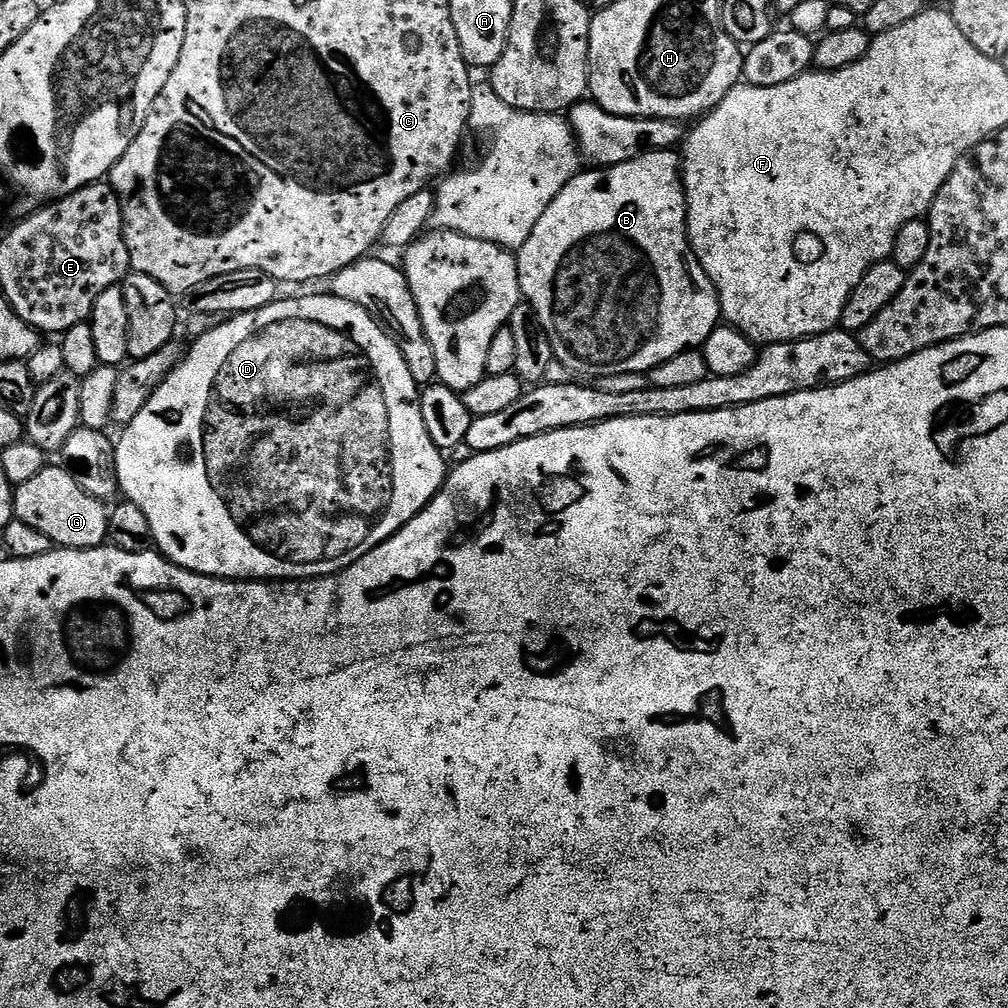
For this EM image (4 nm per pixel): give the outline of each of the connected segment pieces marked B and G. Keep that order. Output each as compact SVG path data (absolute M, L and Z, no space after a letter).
M672 150L647 152L630 162L588 171L592 172L580 172L577 176L575 173L569 179L565 188L554 198L554 202L550 202L542 218L538 218L530 238L526 238L526 242L518 250L516 265L520 295L534 310L537 322L547 334L554 360L567 368L569 373L585 372L590 378L628 373L647 374L678 354L699 349L722 320L718 294L688 244L688 199L684 193L682 160Z
M45 466L30 482L19 485L14 492L15 519L26 522L33 530L46 534L53 545L62 548L98 548L109 539L109 509L105 501L96 500L63 466Z

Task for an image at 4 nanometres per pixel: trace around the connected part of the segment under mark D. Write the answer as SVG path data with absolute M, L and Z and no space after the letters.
M331 294L300 296L297 300L277 298L271 304L267 304L265 308L259 308L253 312L242 312L220 323L224 322L225 324L218 325L213 332L202 333L193 342L192 349L189 352L187 349L186 355L177 364L176 369L158 385L152 397L146 402L146 406L142 406L142 414L138 414L138 418L134 418L134 422L127 424L121 431L124 433L121 434L120 440L118 436L115 441L116 469L123 499L138 506L138 509L146 514L146 519L150 522L150 530L153 531L155 547L160 555L165 560L171 560L178 567L185 568L188 572L197 572L199 576L215 576L218 580L247 580L249 582L312 582L317 578L337 575L354 562L358 562L366 554L370 554L370 550L374 550L380 544L385 544L398 529L411 522L436 497L436 493L444 485L446 479L445 453L436 448L430 434L426 434L426 422L422 422L422 410L419 405L421 389L414 382L414 378L410 374L410 366L406 366L400 347L382 327L381 321L355 302L346 302Z

